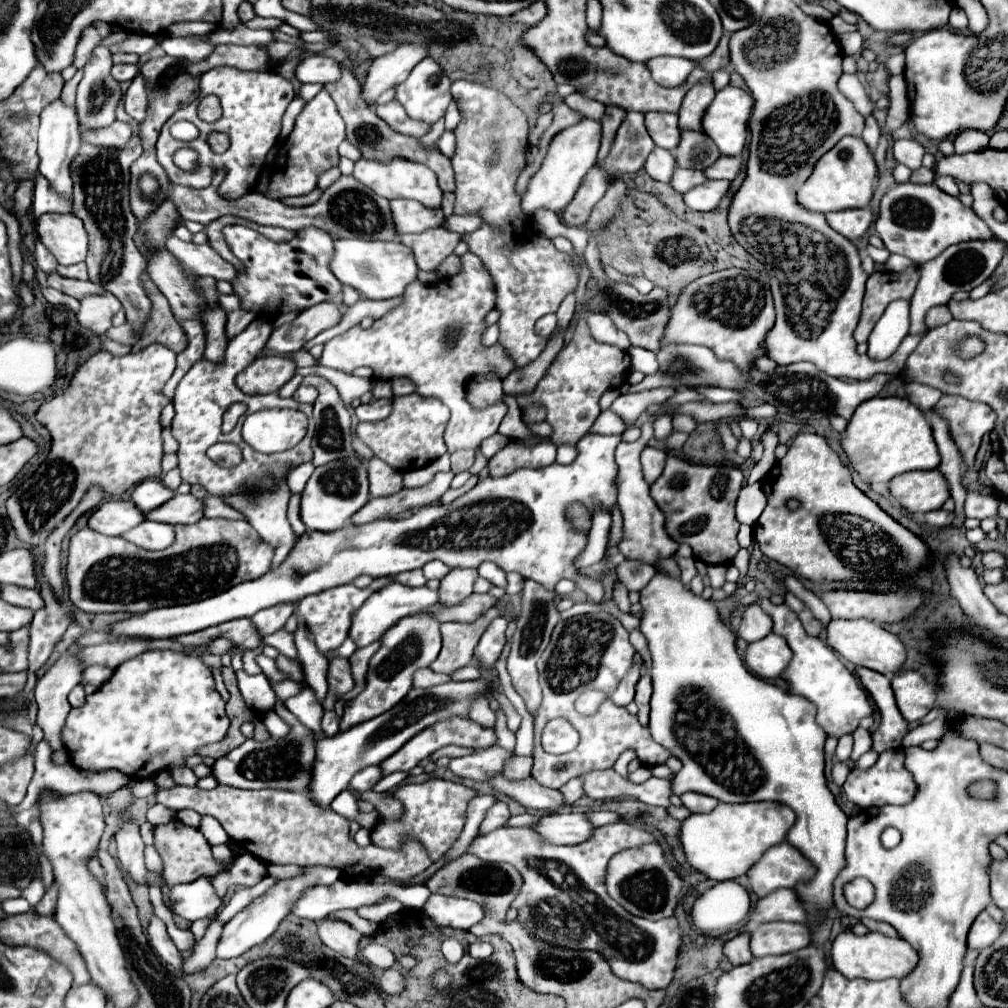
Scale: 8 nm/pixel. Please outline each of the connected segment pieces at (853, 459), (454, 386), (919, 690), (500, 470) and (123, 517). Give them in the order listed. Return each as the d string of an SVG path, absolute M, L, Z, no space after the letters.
M872 397L870 401L860 403L848 421L840 447L864 483L886 483L898 473L936 469L940 463L932 429L924 413L902 397Z
M470 251L464 253L460 259L462 259L462 271L458 275L454 275L450 279L444 279L436 285L422 285L420 281L410 283L410 287L406 287L406 291L402 295L404 301L398 307L394 307L394 311L388 311L384 317L376 319L376 323L370 329L354 325L346 333L334 337L332 341L328 341L324 345L324 353L320 357L320 365L338 369L338 371L348 373L348 375L354 375L354 371L358 367L366 365L366 367L374 369L374 375L378 379L408 377L416 383L416 393L418 395L438 397L452 413L450 421L448 421L448 427L446 427L446 433L444 433L448 453L454 453L454 451L460 451L460 449L478 449L482 439L498 433L498 425L508 411L506 403L494 403L494 405L488 405L484 409L472 407L472 403L466 399L466 391L464 391L466 381L472 375L488 373L488 371L496 371L504 379L504 373L508 375L514 369L512 359L502 351L500 345L494 345L494 347L488 347L488 349L484 349L480 345L480 337L482 337L482 331L484 331L484 315L488 311L492 311L494 303L496 303L496 289L494 289L492 277L484 269L482 261L476 255L472 255Z
M906 669L894 675L892 689L900 713L910 723L922 719L936 703L936 687L916 669Z
M512 439L502 451L490 459L490 475L500 477L508 475L520 467L546 467L556 459L554 443L536 443L526 445L518 439Z
M108 499L88 519L88 527L102 535L122 535L144 521L142 511L132 501Z

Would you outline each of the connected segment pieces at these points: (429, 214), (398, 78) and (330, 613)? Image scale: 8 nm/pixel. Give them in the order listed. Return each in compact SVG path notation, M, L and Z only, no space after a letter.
M392 199L390 201L396 231L402 233L422 233L430 227L438 227L444 221L442 209L430 209L412 199Z
M414 43L400 45L396 51L376 57L368 69L362 99L376 101L376 97L382 91L402 83L412 71L412 67L424 57L426 57L426 47L414 47Z
M378 577L364 589L358 589L356 585L348 583L348 585L342 585L342 587L332 587L332 589L320 591L318 595L310 595L310 597L302 599L302 603L298 603L298 607L296 607L298 623L308 629L308 633L314 639L318 651L322 655L328 655L330 651L338 649L344 643L344 639L348 637L348 633L350 633L350 615L354 615L354 611L358 611L358 607L362 607L362 603L374 591L382 589L390 581L392 581L392 577Z

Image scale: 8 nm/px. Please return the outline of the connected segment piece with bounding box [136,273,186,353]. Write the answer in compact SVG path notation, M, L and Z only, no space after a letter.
M144 273L142 279L144 279L146 293L152 299L154 311L150 315L150 321L144 325L144 335L142 335L142 341L136 345L136 349L142 347L142 345L148 347L150 343L162 343L162 345L170 347L174 353L184 351L186 333L182 331L180 323L174 319L168 299L158 291L158 287L154 287L154 283L148 277L148 273Z

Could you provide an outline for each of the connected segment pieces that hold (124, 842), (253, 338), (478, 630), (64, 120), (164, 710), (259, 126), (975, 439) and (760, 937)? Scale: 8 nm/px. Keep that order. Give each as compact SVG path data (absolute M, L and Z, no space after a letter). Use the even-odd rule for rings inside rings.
M134 819L122 821L114 839L118 845L118 859L124 867L124 871L130 873L134 881L146 883L144 881L146 865L144 865L144 853L142 853L144 843L140 839L140 825Z
M254 319L240 335L232 337L228 347L226 347L226 357L222 363L210 363L208 359L202 359L202 363L196 363L192 367L190 373L186 373L186 377L178 383L176 393L174 393L174 409L178 409L178 415L172 421L172 435L174 439L180 443L178 449L178 469L182 473L182 481L190 483L190 485L202 485L210 495L228 495L228 493L244 493L244 491L252 491L254 483L256 487L272 487L274 485L274 477L282 475L286 467L296 467L300 463L306 463L312 459L312 449L310 449L310 441L314 435L314 425L310 423L306 437L296 445L296 449L288 449L284 453L272 453L272 455L264 455L256 451L254 457L254 449L242 439L242 421L234 427L232 433L222 433L220 425L222 425L222 415L226 413L226 409L232 403L246 403L248 413L250 411L260 411L260 409L274 409L274 407L290 407L290 409L300 409L308 415L310 419L310 411L312 405L302 405L294 399L282 399L278 393L268 393L268 395L246 395L238 389L236 385L236 375L242 371L244 365L248 365L250 361L256 359L256 355L264 349L270 333L272 333L274 325L268 319ZM218 441L230 441L236 443L242 451L244 451L244 459L240 465L236 465L234 469L222 469L218 467L208 455L208 447L212 447Z
M492 607L484 615L480 615L474 623L440 623L442 651L430 665L430 669L436 673L452 675L456 669L472 663L476 643L480 641L490 621L500 615L502 613L496 607Z
M60 99L50 103L40 115L40 131L38 131L38 157L40 157L40 167L38 171L42 177L48 179L50 189L58 191L58 195L66 195L66 199L72 197L72 179L70 179L70 161L78 153L78 147L82 143L80 131L78 131L78 119L76 119L76 109L64 105Z
M148 651L120 667L114 675L78 709L72 709L66 719L62 741L70 753L70 763L84 771L118 769L132 779L150 777L170 765L184 765L184 757L194 755L198 747L220 741L228 731L224 701L214 687L212 671L198 657L174 651Z
M216 67L210 69L208 73L202 75L200 79L200 95L196 101L192 101L188 107L176 111L172 115L170 121L166 121L166 125L162 127L162 133L158 137L158 163L166 169L168 177L172 183L176 185L184 185L184 187L192 187L192 189L204 189L210 187L212 183L212 173L216 167L226 167L228 175L226 179L220 183L218 187L218 195L226 197L226 199L240 199L242 195L254 191L256 183L258 183L258 175L264 167L266 155L268 151L274 147L280 129L282 129L282 115L286 111L286 107L290 105L290 101L294 99L294 89L292 83L286 81L284 77L280 77L278 73L272 71L240 71L234 67ZM206 95L216 95L222 103L222 117L216 123L204 123L202 119L198 119L198 103L202 101L202 97ZM176 121L190 121L200 129L200 137L196 141L184 143L178 141L170 135L170 125ZM210 133L226 133L230 137L230 147L228 151L224 151L222 155L216 155L210 145L208 145L208 137ZM182 147L194 149L198 153L198 161L196 161L196 169L194 171L184 171L174 163L174 153Z
M942 395L930 411L948 421L950 435L956 441L966 467L974 467L974 457L982 435L986 431L992 431L996 419L994 411L986 407L986 403L970 401L962 395Z
M770 922L760 925L752 933L750 951L754 957L784 955L798 951L810 943L810 927L804 923Z

